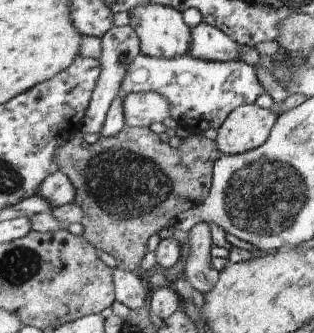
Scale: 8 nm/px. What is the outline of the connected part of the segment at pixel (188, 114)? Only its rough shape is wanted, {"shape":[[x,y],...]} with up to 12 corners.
{"shape":[[137,55],[123,89],[155,91],[190,135],[266,93],[253,66]]}

